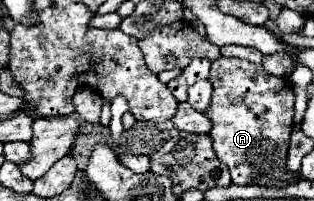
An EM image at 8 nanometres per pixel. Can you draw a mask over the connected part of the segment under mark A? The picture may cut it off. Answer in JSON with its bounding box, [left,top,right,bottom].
[206,57,296,185]

